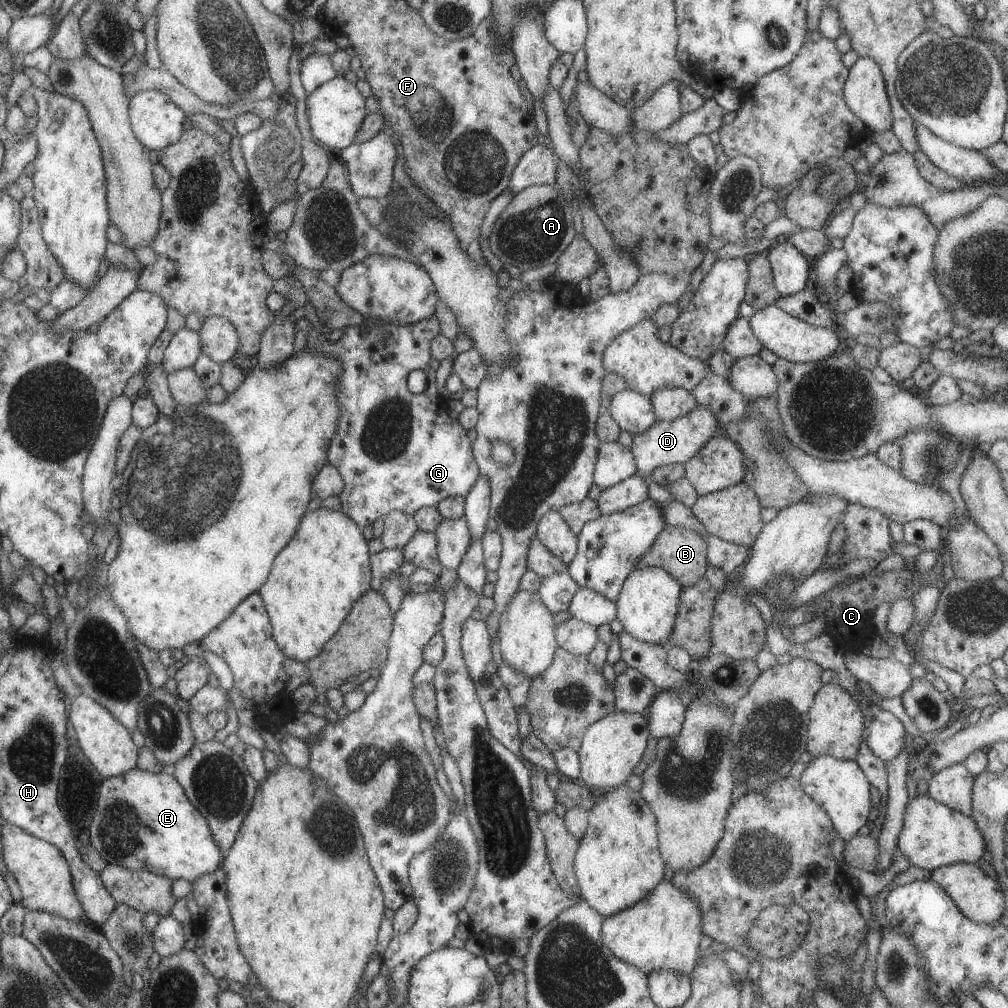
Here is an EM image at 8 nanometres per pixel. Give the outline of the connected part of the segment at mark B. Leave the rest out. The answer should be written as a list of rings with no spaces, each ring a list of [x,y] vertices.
[[[665,525],[663,530],[657,534],[649,552],[639,557],[635,569],[643,567],[659,567],[667,571],[669,575],[676,578],[681,587],[688,587],[695,584],[699,579],[704,578],[707,570],[706,542],[697,532],[682,525]]]

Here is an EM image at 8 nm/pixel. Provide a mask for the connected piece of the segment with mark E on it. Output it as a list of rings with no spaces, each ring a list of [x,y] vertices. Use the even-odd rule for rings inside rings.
[[[132,768],[122,775],[107,777],[101,781],[95,816],[89,824],[91,846],[109,865],[121,865],[131,870],[145,869],[168,879],[191,882],[208,872],[213,872],[221,862],[218,844],[211,836],[204,816],[185,796],[175,777],[167,773],[152,773]]]

